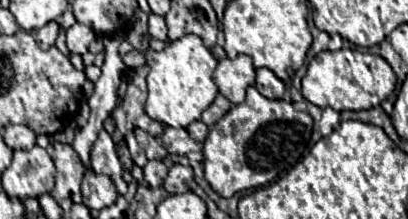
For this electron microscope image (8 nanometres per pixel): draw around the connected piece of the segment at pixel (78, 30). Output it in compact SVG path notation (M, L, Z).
M75 23L71 29L67 29L67 47L71 53L85 55L87 47L93 39L95 39L95 33L81 23Z

